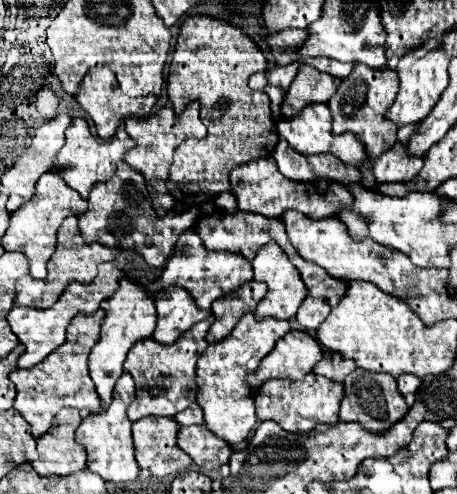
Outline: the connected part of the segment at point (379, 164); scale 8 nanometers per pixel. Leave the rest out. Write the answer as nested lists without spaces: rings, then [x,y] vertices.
[[[416,126],[400,128],[394,148],[388,150],[386,154],[378,156],[378,160],[374,160],[374,174],[376,174],[378,184],[410,182],[418,176],[418,172],[424,164],[424,158],[406,156],[406,144],[408,144],[408,138],[414,132],[414,128]]]

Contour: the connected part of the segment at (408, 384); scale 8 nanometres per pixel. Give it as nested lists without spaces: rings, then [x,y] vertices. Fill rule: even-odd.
[[[402,374],[402,376],[398,378],[398,388],[400,388],[400,392],[402,392],[404,396],[410,394],[410,392],[416,392],[416,390],[420,388],[420,378],[414,376],[414,374]]]

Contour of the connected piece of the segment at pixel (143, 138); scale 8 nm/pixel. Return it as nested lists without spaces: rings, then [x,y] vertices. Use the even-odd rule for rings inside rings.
[[[166,106],[152,116],[146,116],[142,120],[124,120],[124,124],[126,124],[128,136],[136,142],[136,148],[124,156],[124,162],[130,164],[134,170],[138,170],[146,178],[148,184],[166,180],[168,168],[172,166],[172,154],[174,154],[176,146],[180,146],[184,140],[178,116],[172,116],[172,108]]]

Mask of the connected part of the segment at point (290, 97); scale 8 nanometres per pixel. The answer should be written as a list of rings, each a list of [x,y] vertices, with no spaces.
[[[300,64],[298,76],[292,80],[284,104],[282,104],[282,118],[296,116],[304,106],[312,102],[328,102],[336,92],[334,78],[328,74],[318,72],[308,64]]]

